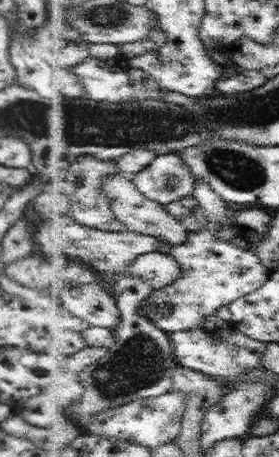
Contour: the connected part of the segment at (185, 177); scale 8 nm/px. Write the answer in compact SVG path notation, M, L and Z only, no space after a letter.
M172 152L160 155L134 180L146 197L167 206L182 197L194 195L198 179L186 160Z

